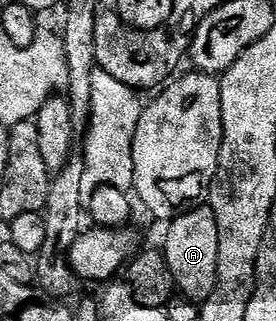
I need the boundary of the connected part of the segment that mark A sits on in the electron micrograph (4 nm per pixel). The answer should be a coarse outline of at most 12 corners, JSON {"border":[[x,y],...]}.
{"border":[[215,211],[172,218],[163,252],[176,292],[203,303],[219,271]]}

